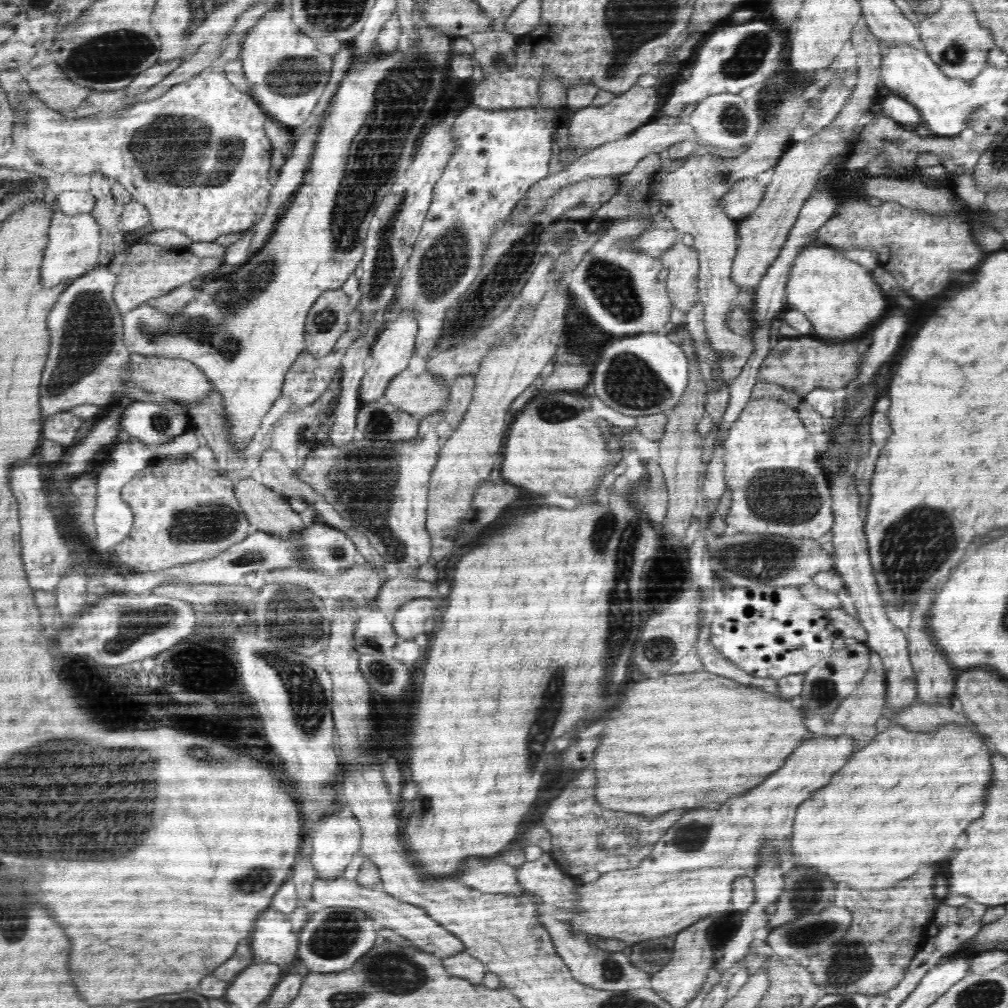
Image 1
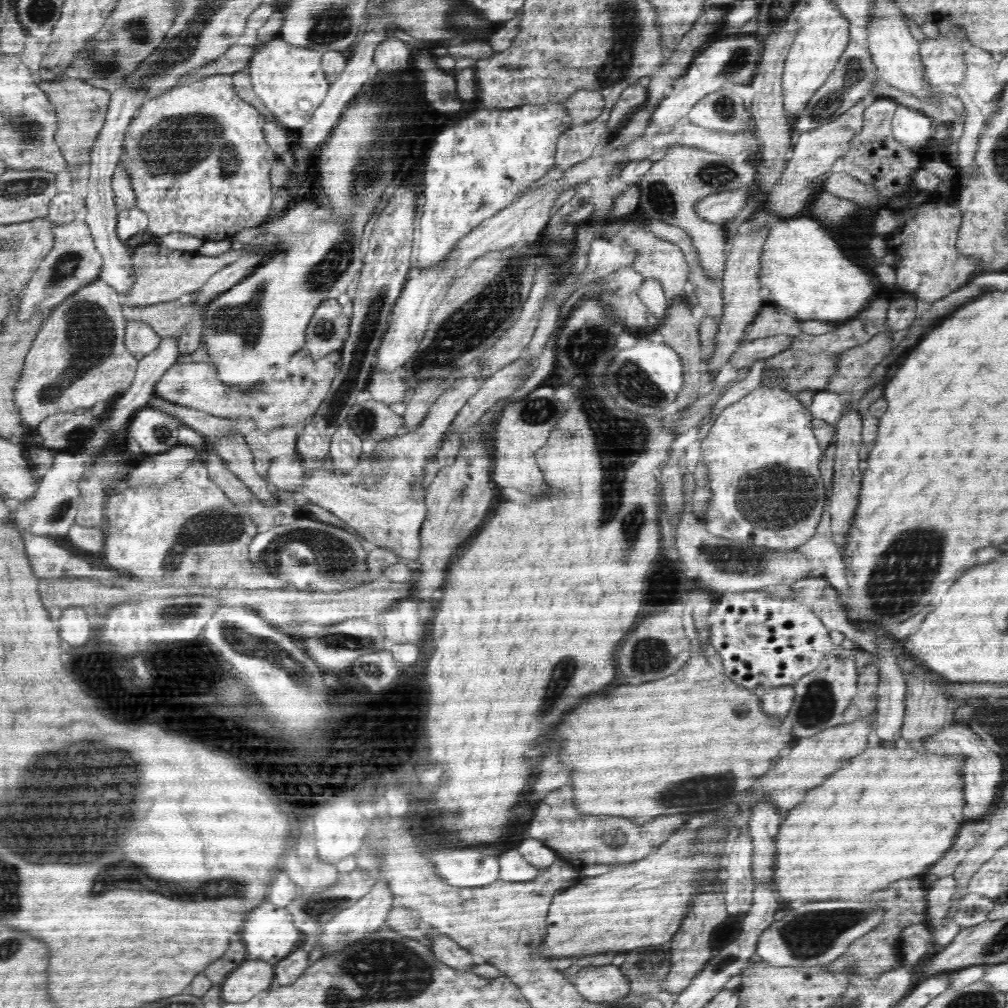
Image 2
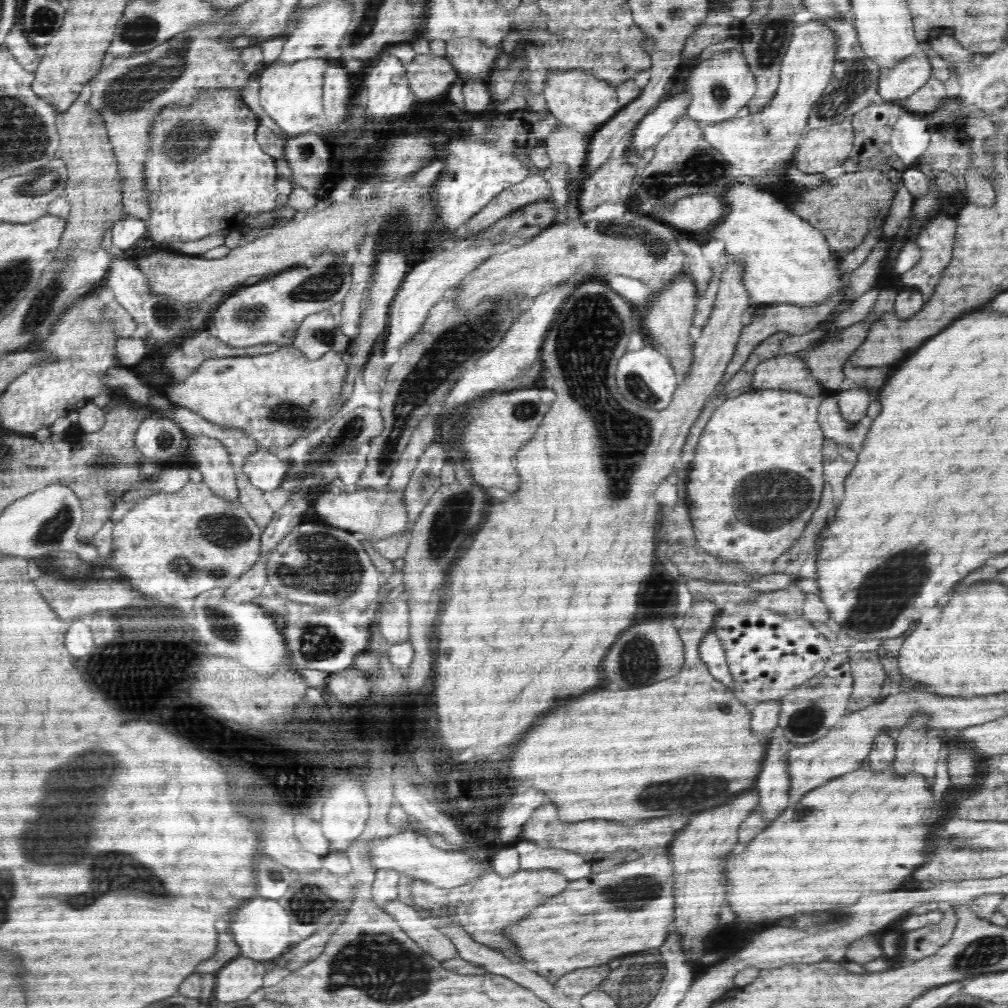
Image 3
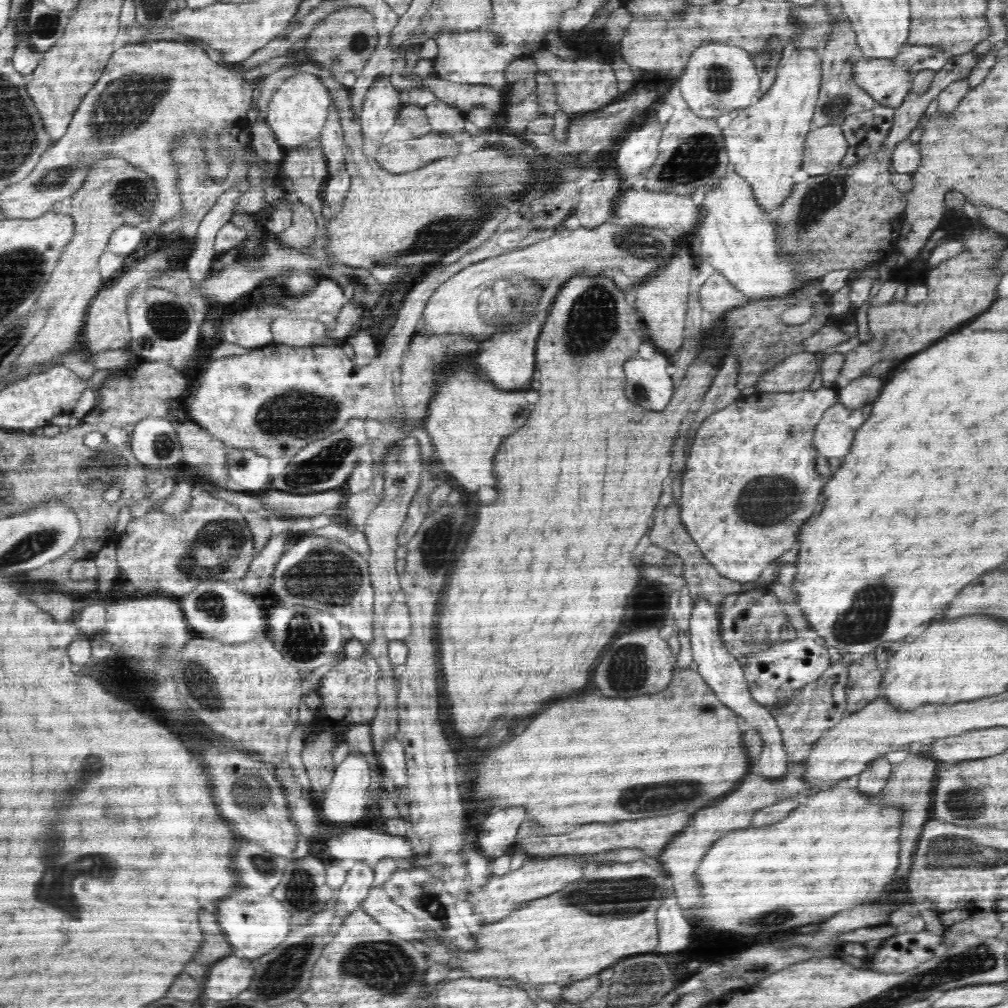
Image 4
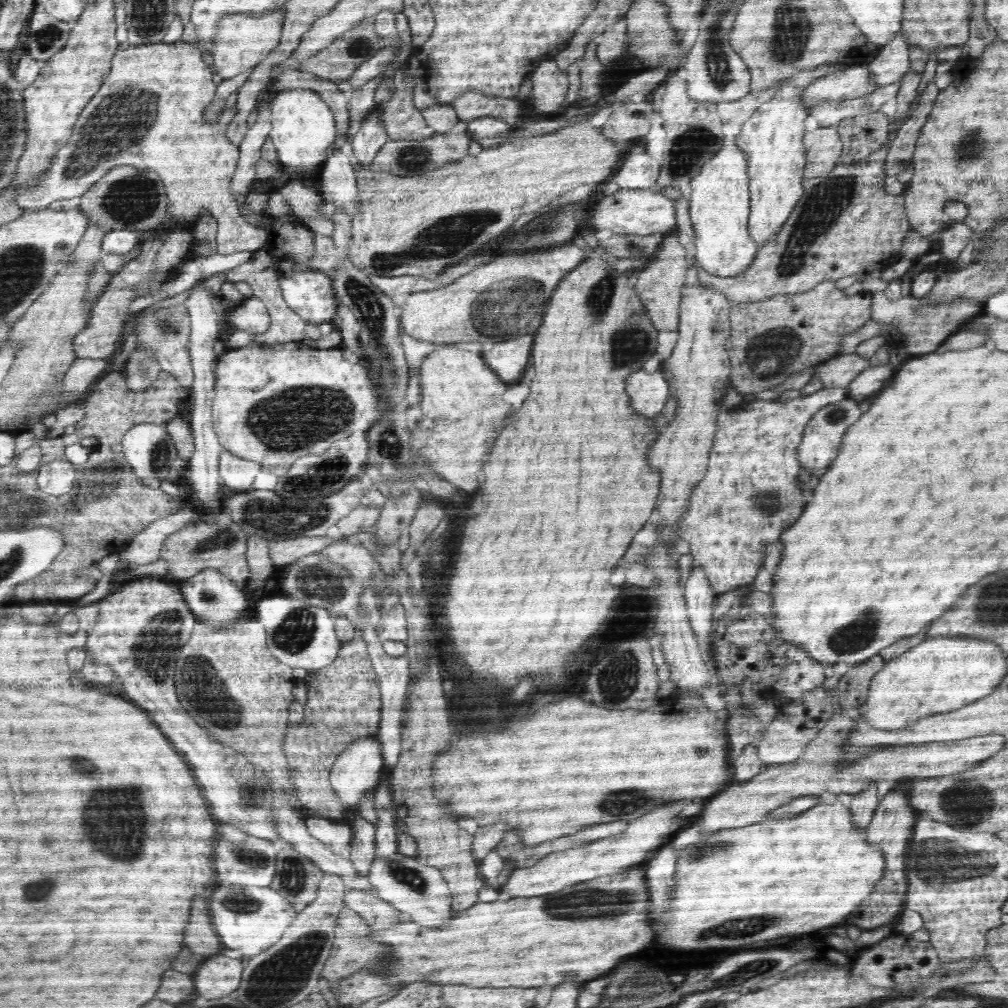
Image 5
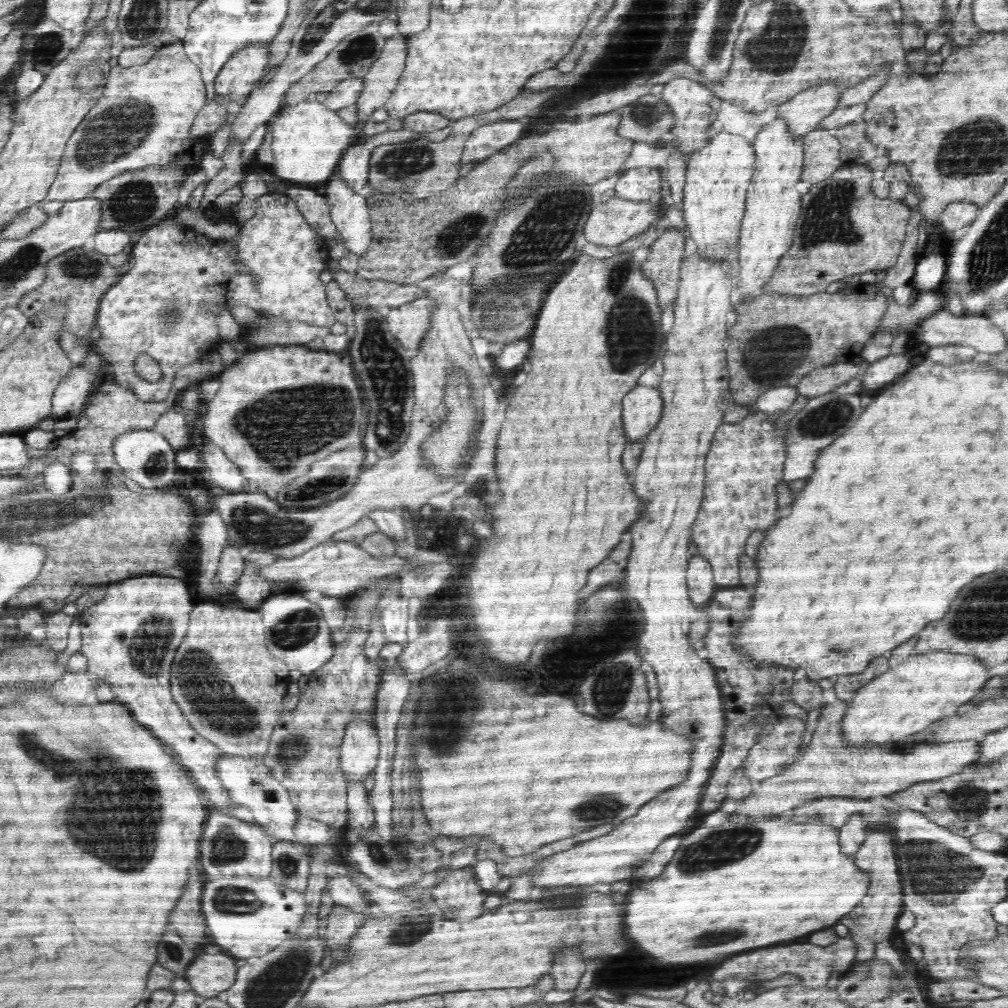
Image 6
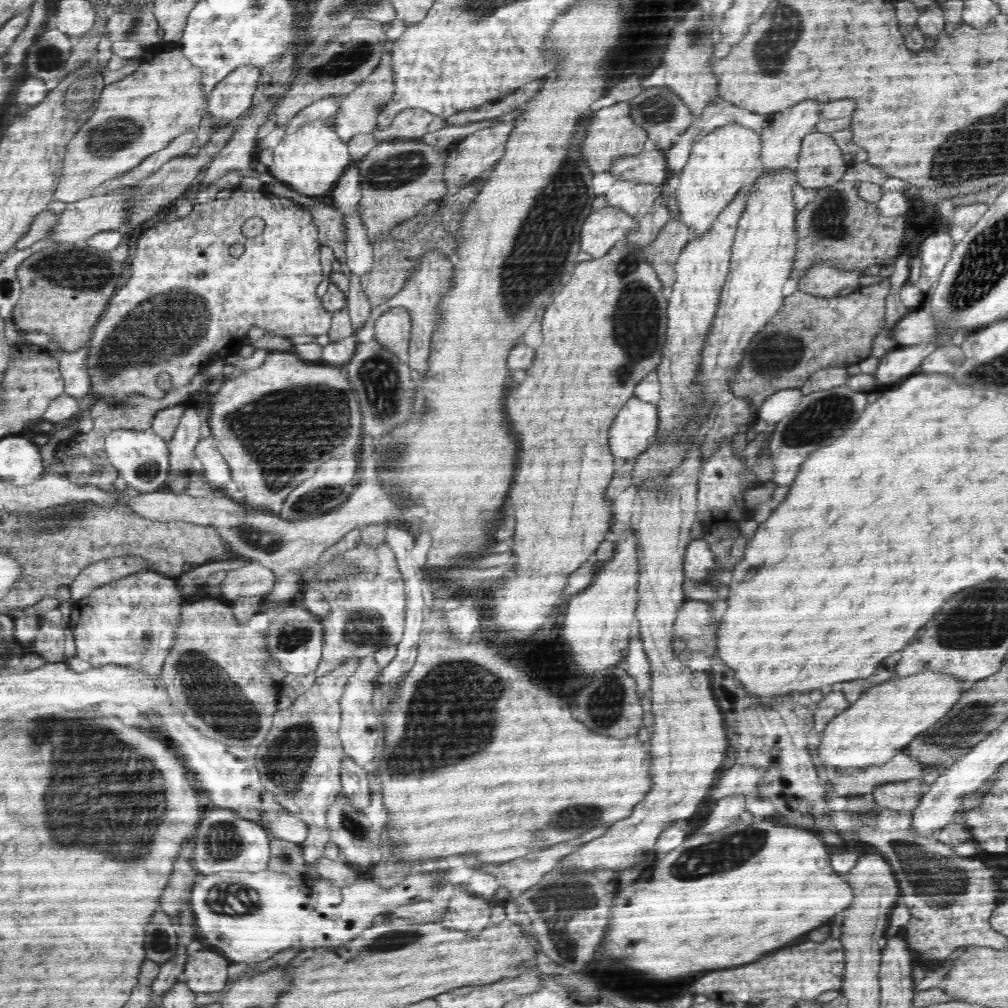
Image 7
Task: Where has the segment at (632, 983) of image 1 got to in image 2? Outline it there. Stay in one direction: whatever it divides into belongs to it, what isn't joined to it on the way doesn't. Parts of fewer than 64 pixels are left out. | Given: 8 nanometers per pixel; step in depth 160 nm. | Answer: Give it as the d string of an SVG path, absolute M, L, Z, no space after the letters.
M616 966L584 968L574 985L588 1002L610 1002L629 994L629 982Z

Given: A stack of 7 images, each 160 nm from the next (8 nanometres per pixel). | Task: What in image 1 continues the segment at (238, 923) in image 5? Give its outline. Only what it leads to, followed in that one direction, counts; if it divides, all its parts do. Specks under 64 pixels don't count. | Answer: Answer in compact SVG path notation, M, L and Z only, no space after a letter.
M264 910L264 914L260 914L250 944L254 962L274 962L278 966L286 966L297 957L298 947L298 932L284 914L274 910Z

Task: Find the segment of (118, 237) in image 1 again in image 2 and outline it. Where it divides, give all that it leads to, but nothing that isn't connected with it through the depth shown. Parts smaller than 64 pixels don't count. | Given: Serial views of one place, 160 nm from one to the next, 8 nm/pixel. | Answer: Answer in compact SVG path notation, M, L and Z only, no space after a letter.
M118 86L114 92L110 106L108 106L108 116L106 124L92 148L92 162L90 162L90 180L88 184L88 196L85 200L87 207L87 216L85 223L90 229L93 241L95 242L97 252L102 255L103 264L99 276L104 282L108 283L122 298L128 294L128 290L134 286L133 260L128 254L128 246L122 242L117 235L117 218L119 210L115 203L115 194L112 190L111 180L114 174L114 168L122 156L122 140L126 134L126 128L130 120L134 118L136 110L148 99L145 88L139 86Z

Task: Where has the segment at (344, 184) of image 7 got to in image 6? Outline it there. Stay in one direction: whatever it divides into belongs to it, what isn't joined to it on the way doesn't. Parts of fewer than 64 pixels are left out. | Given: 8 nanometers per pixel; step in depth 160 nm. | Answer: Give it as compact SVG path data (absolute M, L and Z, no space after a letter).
M354 144L342 154L338 164L339 177L344 180L348 188L360 194L364 191L362 190L364 184L369 182L371 150L365 144Z

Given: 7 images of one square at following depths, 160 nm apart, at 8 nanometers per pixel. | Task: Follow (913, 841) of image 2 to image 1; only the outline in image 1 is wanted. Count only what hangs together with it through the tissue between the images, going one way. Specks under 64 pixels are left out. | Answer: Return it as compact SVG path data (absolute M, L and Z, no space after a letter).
M890 724L868 746L852 754L828 786L798 806L790 848L790 854L798 856L794 866L814 868L832 878L832 882L844 882L854 890L890 888L900 878L916 874L920 864L938 862L954 854L962 830L982 814L990 774L990 752L980 736L958 730L952 724L932 734L918 734Z

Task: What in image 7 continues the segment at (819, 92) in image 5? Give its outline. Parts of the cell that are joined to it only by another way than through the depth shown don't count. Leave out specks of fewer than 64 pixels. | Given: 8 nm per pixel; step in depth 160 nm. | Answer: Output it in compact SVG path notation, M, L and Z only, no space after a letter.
M800 102L784 112L778 114L768 114L766 122L764 122L764 132L762 132L762 174L768 174L772 170L780 170L780 168L790 168L792 162L798 158L800 152L800 144L806 134L812 133L812 128L820 121L819 112L821 109L820 102Z

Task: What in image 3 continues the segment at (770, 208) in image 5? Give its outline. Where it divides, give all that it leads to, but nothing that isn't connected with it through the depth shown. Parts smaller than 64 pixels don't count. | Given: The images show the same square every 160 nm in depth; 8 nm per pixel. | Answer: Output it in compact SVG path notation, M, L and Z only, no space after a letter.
M806 22L796 28L790 48L782 60L780 88L776 89L772 102L764 106L758 114L746 116L742 120L702 124L700 129L704 139L720 151L730 164L740 166L740 170L748 178L757 182L758 188L776 188L782 178L786 178L782 174L782 166L796 156L798 142L804 134L812 106L830 84L835 61L834 50L834 34L828 28L818 26L816 22Z

